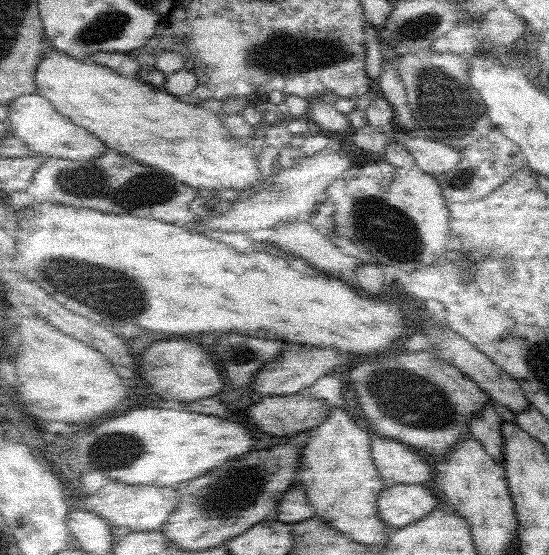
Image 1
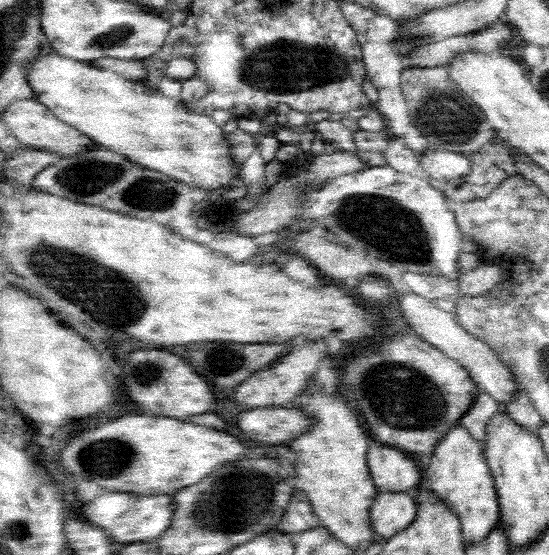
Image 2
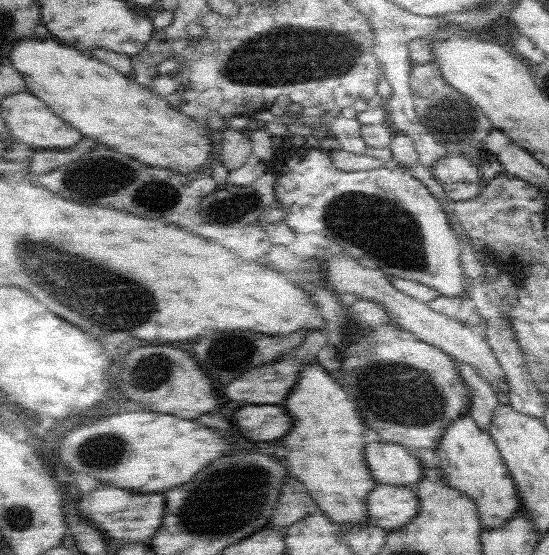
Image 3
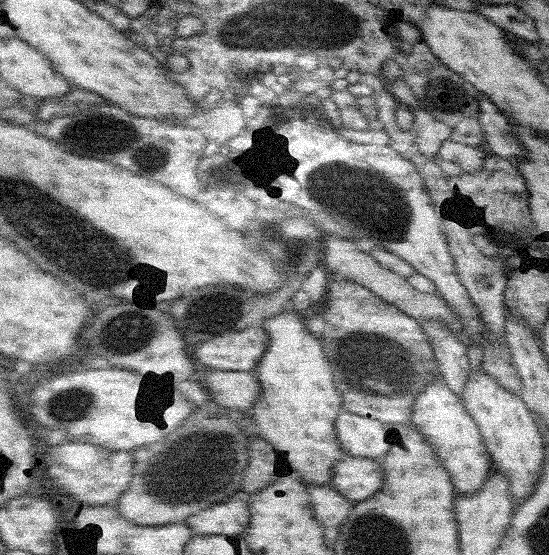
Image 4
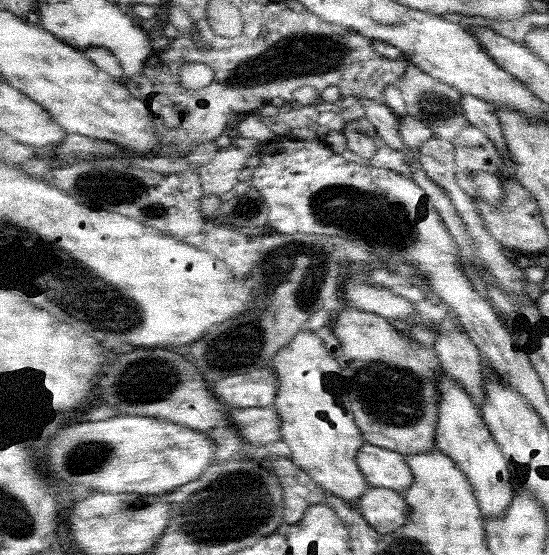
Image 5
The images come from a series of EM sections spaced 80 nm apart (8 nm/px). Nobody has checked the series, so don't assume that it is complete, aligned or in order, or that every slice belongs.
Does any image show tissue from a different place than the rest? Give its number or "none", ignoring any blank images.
none

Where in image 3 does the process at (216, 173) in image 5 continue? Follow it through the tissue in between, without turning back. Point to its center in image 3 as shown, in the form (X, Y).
(236, 149)

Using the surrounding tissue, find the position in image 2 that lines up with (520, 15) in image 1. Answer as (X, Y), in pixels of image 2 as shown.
(516, 19)

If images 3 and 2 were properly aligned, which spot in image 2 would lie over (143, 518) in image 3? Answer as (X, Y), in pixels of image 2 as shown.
(146, 523)

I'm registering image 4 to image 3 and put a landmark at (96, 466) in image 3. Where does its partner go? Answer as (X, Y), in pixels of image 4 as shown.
(71, 419)

